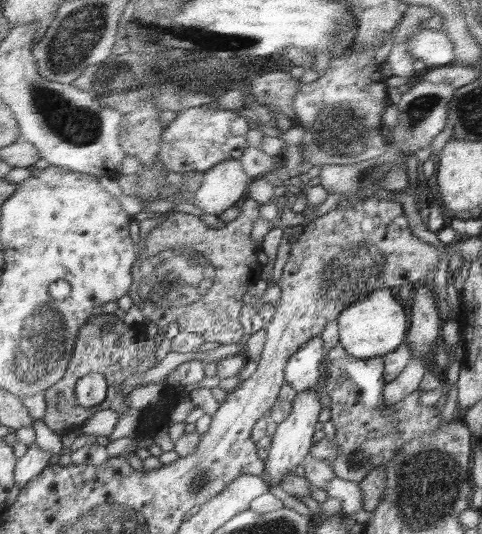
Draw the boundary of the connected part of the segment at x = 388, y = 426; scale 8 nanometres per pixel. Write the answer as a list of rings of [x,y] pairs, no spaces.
[[[336,344],[327,353],[324,389],[330,395],[330,421],[336,428],[333,443],[340,448],[340,455],[331,459],[331,469],[335,477],[358,483],[374,468],[386,467],[398,450],[410,440],[438,430],[440,415],[435,405],[420,404],[420,396],[425,392],[418,388],[397,401],[393,406],[385,406],[386,377],[384,357],[370,359],[351,355],[343,345]]]

